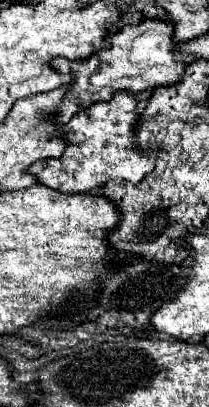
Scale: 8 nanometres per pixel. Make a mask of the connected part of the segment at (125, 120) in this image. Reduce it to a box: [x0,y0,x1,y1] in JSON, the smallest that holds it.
[27,92,155,194]

